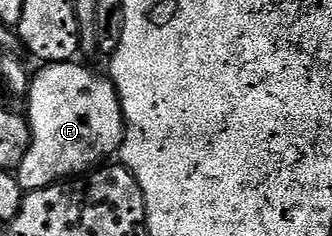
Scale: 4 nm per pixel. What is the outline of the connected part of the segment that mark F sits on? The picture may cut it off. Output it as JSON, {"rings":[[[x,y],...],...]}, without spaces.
{"rings":[[[79,62],[47,64],[40,68],[43,69],[36,76],[34,73],[30,77],[25,97],[25,115],[27,123],[31,126],[31,145],[17,169],[19,185],[24,193],[36,192],[48,188],[50,184],[82,177],[98,169],[104,162],[110,161],[107,159],[114,157],[123,147],[123,107],[119,101],[119,93],[106,75],[98,76],[97,73],[82,68]]]}

